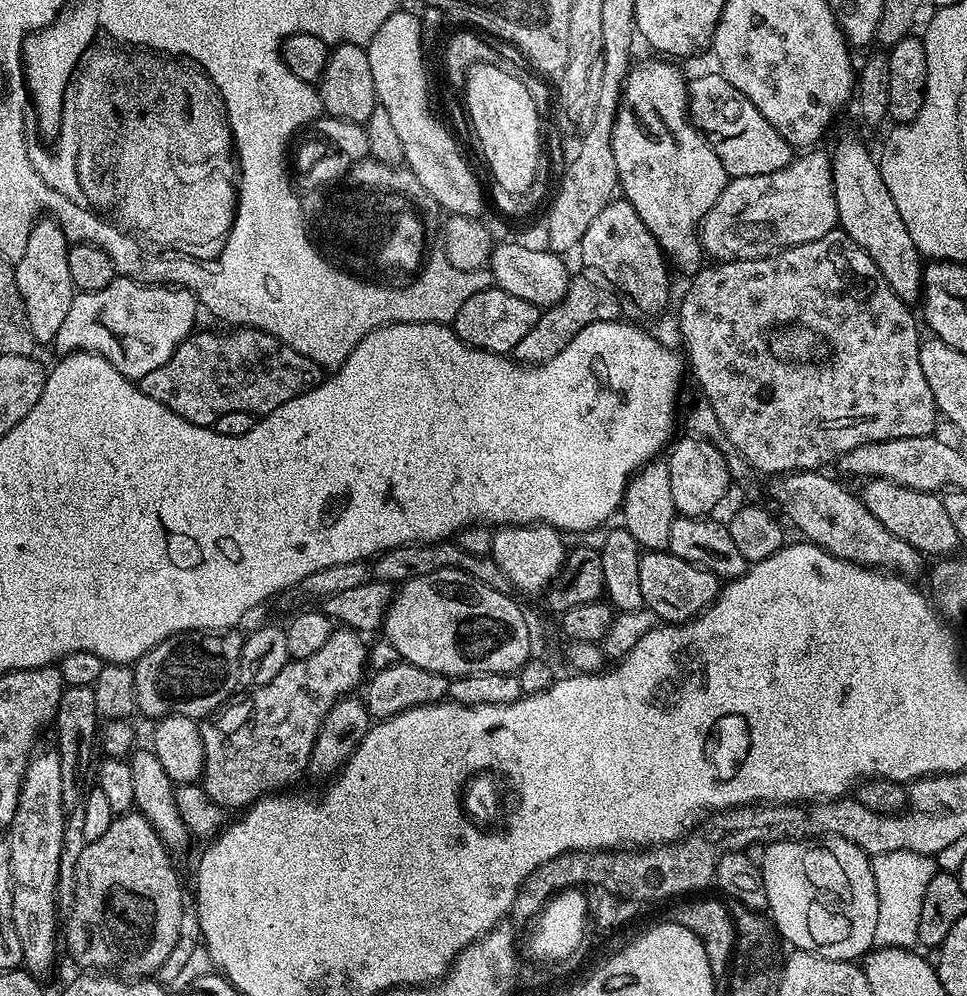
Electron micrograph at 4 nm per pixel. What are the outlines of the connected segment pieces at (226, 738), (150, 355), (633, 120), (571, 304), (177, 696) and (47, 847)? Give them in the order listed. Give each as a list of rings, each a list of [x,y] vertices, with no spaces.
[[[343,626],[330,634],[330,639],[310,658],[289,659],[288,665],[266,686],[245,691],[241,700],[225,703],[211,718],[200,724],[202,750],[204,751],[204,774],[202,787],[209,800],[225,810],[247,809],[265,794],[287,789],[300,775],[305,775],[308,759],[314,750],[314,738],[322,726],[322,718],[343,696],[355,693],[356,687],[365,679],[364,670],[369,663],[369,649],[363,644],[361,633]]]
[[[117,276],[106,286],[106,290],[93,292],[76,292],[70,302],[70,310],[58,329],[54,341],[57,353],[93,352],[106,362],[110,362],[123,376],[133,382],[138,382],[150,370],[158,370],[162,362],[166,362],[178,350],[183,340],[192,335],[196,324],[196,308],[198,312],[197,293],[189,292],[179,286],[157,286],[155,284],[140,284],[136,280],[127,280],[125,276]]]
[[[664,58],[652,59],[656,60],[649,64],[637,63],[629,71],[627,87],[620,98],[612,135],[614,162],[618,162],[620,179],[618,188],[623,199],[638,210],[646,230],[654,234],[671,267],[691,278],[706,264],[698,229],[704,215],[718,202],[730,177],[718,154],[708,145],[708,139],[690,122],[681,97],[679,100],[672,92],[640,89],[643,84],[685,83],[683,74],[672,65],[675,63]]]
[[[580,276],[569,279],[568,289],[562,299],[556,304],[545,307],[540,313],[538,322],[522,342],[518,342],[514,356],[521,364],[544,364],[550,358],[562,354],[566,346],[586,326],[590,326],[599,320],[619,320],[620,304],[616,300],[596,300],[596,288],[587,280],[586,277]]]
[[[213,630],[210,632],[179,632],[176,636],[166,638],[158,646],[154,646],[142,659],[136,661],[132,668],[134,674],[134,694],[136,695],[137,709],[151,718],[162,716],[189,716],[191,720],[199,721],[201,718],[208,718],[213,715],[233,695],[231,694],[240,684],[240,651],[244,645],[244,636],[236,630],[220,631]]]
[[[41,747],[33,751],[24,781],[20,787],[18,806],[14,818],[6,832],[10,850],[10,870],[12,871],[12,909],[14,910],[14,930],[22,942],[22,968],[28,975],[44,978],[56,964],[56,940],[58,944],[58,924],[56,928],[56,887],[59,882],[59,854],[62,853],[66,807],[62,786],[62,766],[55,747]]]

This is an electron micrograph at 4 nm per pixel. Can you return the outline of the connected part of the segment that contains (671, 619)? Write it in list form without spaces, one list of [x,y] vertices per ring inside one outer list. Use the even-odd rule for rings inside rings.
[[[641,551],[638,562],[638,578],[642,585],[644,608],[657,616],[657,621],[678,625],[699,616],[720,595],[722,581],[710,570],[694,566],[673,552]]]

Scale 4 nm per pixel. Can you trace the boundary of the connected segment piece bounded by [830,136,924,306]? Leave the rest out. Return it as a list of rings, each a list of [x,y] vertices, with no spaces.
[[[844,136],[836,144],[836,153],[830,156],[832,162],[832,184],[836,188],[836,209],[838,224],[843,232],[854,240],[882,270],[882,278],[890,282],[890,290],[898,294],[905,304],[912,306],[921,299],[924,286],[924,264],[918,246],[914,246],[914,238],[910,238],[910,230],[906,230],[906,222],[902,222],[902,214],[898,214],[898,206],[894,206],[894,198],[890,198],[890,190],[886,190],[886,182],[882,182],[880,165],[875,155],[868,153],[868,148],[860,140],[852,136]]]

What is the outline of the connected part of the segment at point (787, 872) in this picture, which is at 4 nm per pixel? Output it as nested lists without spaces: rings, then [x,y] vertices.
[[[837,836],[827,841],[828,848],[816,844],[819,843],[780,840],[767,845],[759,866],[766,886],[767,911],[777,932],[793,944],[793,949],[855,961],[873,947],[874,926],[878,922],[878,890],[874,890],[872,861],[854,842]]]

